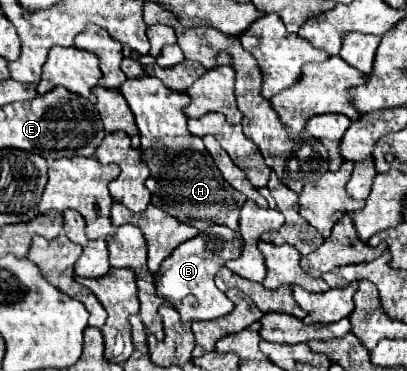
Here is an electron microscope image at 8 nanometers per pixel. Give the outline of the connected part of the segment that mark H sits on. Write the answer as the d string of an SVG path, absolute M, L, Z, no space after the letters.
M128 78L120 86L126 102L130 104L136 126L140 132L142 150L158 150L166 156L172 156L176 162L146 162L150 168L150 178L146 180L148 190L152 192L152 204L166 210L170 216L178 218L184 224L196 224L198 220L210 220L214 224L224 224L232 230L238 228L240 208L246 202L246 196L236 192L216 168L212 156L208 154L202 138L188 132L186 116L182 108L190 104L190 98L182 92L170 90L158 78Z

